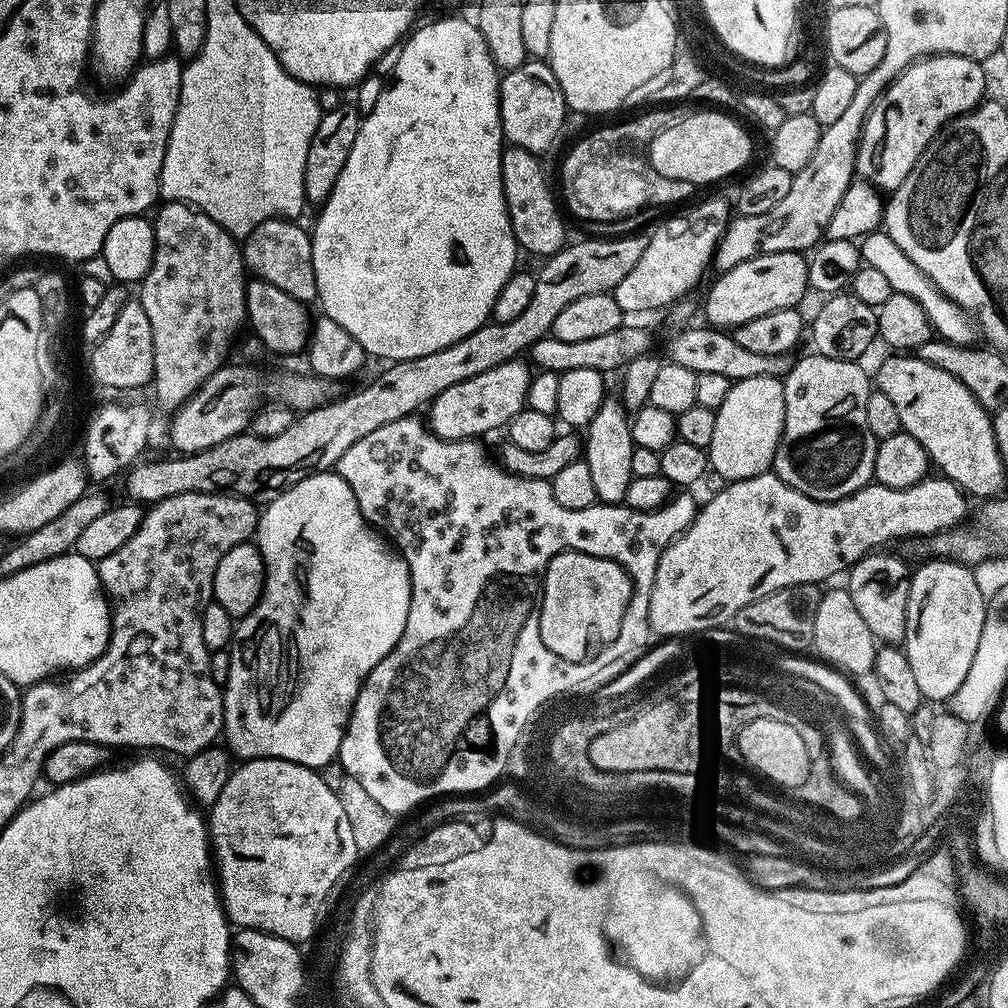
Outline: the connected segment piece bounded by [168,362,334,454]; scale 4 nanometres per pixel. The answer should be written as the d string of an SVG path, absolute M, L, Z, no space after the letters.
M225 363L224 367L210 374L210 378L206 378L204 385L185 404L171 413L168 440L176 447L173 449L177 453L201 452L210 446L218 446L218 442L226 442L226 438L241 435L267 400L283 404L299 414L322 407L333 395L333 381L323 380L320 376L303 376L300 372L280 372L271 376L260 368L232 363Z

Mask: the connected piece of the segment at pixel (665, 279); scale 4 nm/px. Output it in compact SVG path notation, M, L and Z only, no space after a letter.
M704 200L701 204L696 204L693 208L662 221L653 232L650 232L646 250L642 250L642 258L638 258L634 270L630 270L630 274L626 274L626 278L622 278L622 282L618 282L614 290L621 313L656 312L659 308L668 310L673 304L683 301L687 297L684 295L707 274L708 268L710 272L713 267L716 247L724 231L728 229L730 219L728 208L730 212L729 201L727 204L724 200Z

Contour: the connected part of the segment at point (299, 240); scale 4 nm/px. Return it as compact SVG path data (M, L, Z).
M288 218L264 220L250 235L243 237L242 255L245 269L255 279L270 282L278 290L286 290L290 298L312 302L316 300L314 262L312 261L312 237Z

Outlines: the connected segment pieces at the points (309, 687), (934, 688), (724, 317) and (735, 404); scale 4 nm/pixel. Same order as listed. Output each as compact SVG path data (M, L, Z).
M335 470L307 476L302 482L298 482L292 488L285 488L273 500L267 501L265 508L268 509L265 512L263 509L259 513L254 537L254 543L260 549L264 559L264 589L254 610L250 610L250 614L235 625L232 634L228 652L230 674L227 684L222 688L224 693L222 740L229 753L241 761L274 758L321 770L340 755L340 743L344 737L344 730L352 716L352 707L356 705L364 679L374 670L374 666L378 666L378 662L382 662L382 658L386 658L386 654L390 654L390 650L396 648L396 643L402 638L402 630L406 630L406 618L410 614L412 583L408 567L400 557L400 553L369 524L358 506L358 498L354 498L354 490L346 486L346 482Z
M939 558L925 559L920 569L911 573L910 598L906 610L906 630L902 647L914 670L914 679L918 681L918 690L925 701L940 700L947 702L962 686L966 674L970 674L970 662L974 662L974 650L978 650L978 638L982 638L982 626L986 615L986 601L978 590L972 568L960 564L957 560Z
M798 252L762 254L719 273L704 300L704 316L709 325L721 330L735 330L750 318L762 318L774 310L795 308L804 295L809 295L808 262Z
M779 376L742 378L726 394L726 402L716 409L714 442L707 448L708 463L728 482L745 480L772 468L776 447L784 429L784 382Z

